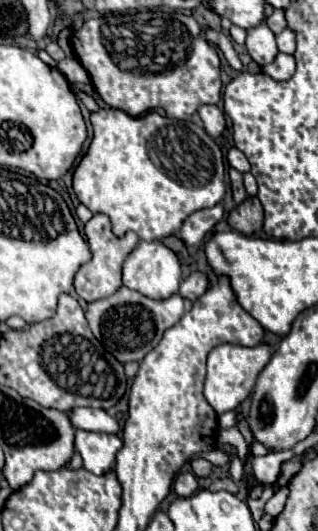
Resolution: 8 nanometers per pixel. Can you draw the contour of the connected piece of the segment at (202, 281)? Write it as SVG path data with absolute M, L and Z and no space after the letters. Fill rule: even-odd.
M191 272L183 282L181 282L181 288L179 288L179 294L187 300L197 300L209 286L209 280L205 274L201 272Z

